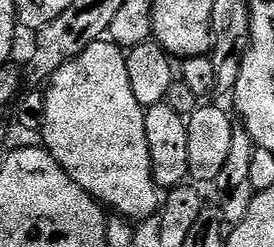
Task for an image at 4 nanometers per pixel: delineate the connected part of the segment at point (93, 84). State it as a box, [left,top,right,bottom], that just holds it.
[40,39,160,221]

